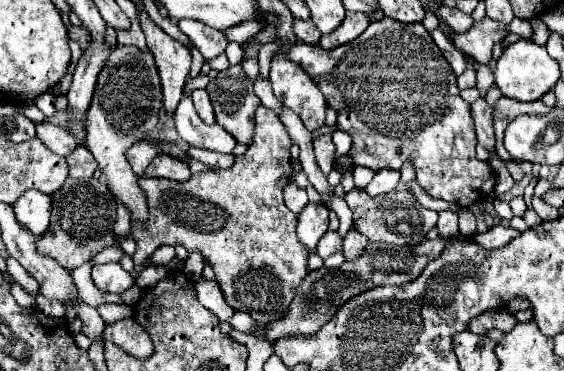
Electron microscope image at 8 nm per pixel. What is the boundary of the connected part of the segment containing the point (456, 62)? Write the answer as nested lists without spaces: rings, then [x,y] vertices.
[[[434,29],[430,35],[432,35],[434,43],[438,45],[438,49],[442,51],[442,55],[446,57],[446,61],[450,63],[450,67],[454,69],[454,73],[460,75],[460,73],[464,71],[464,67],[466,67],[466,59],[464,59],[464,55],[450,43],[450,39],[446,39],[446,35],[442,35],[442,31]]]

